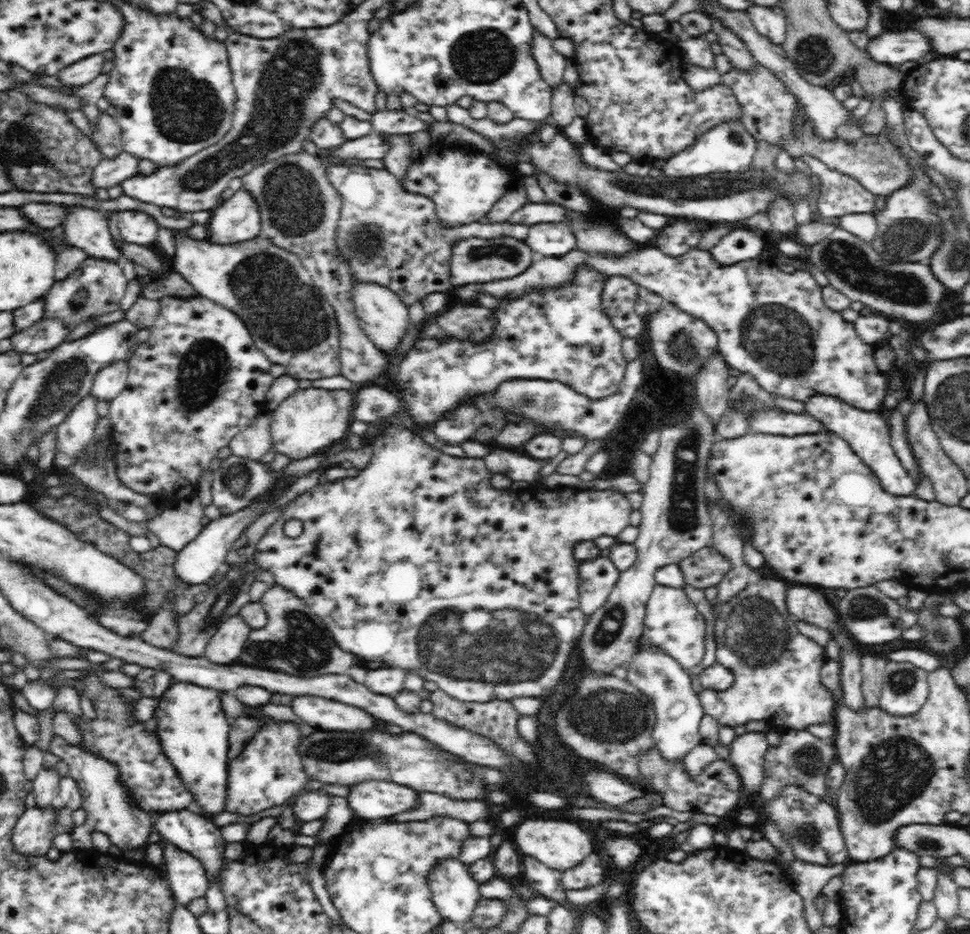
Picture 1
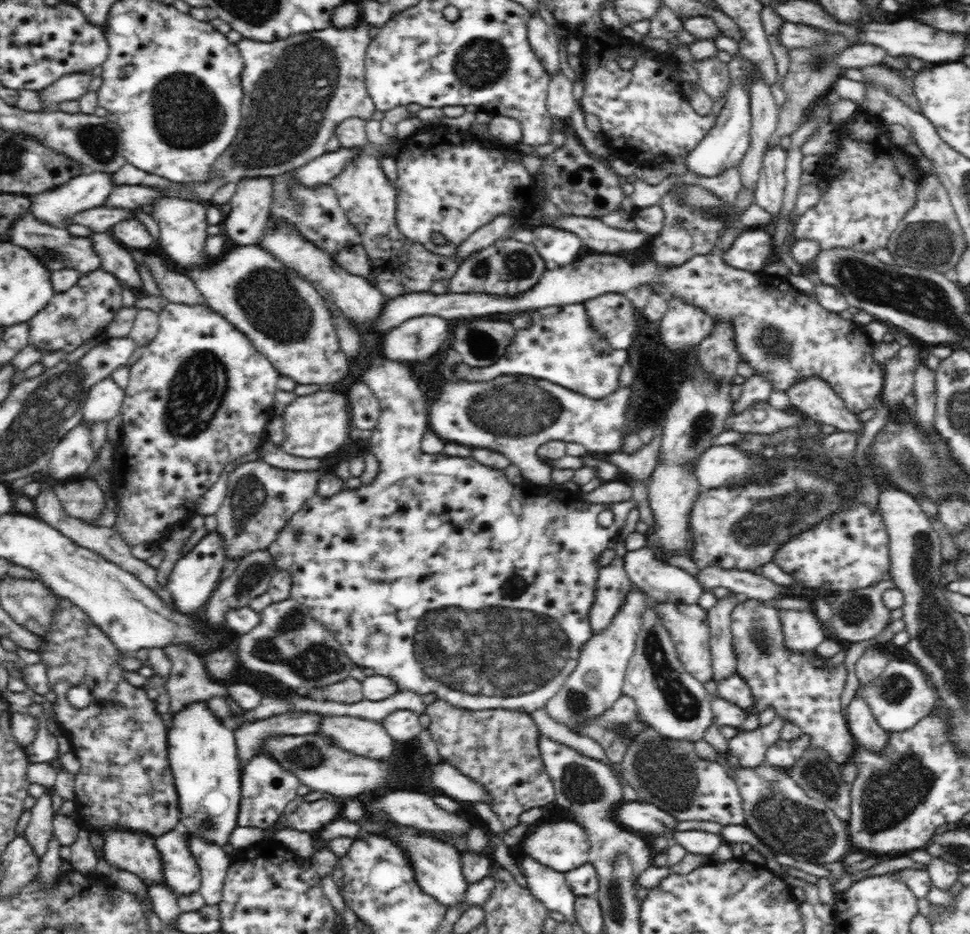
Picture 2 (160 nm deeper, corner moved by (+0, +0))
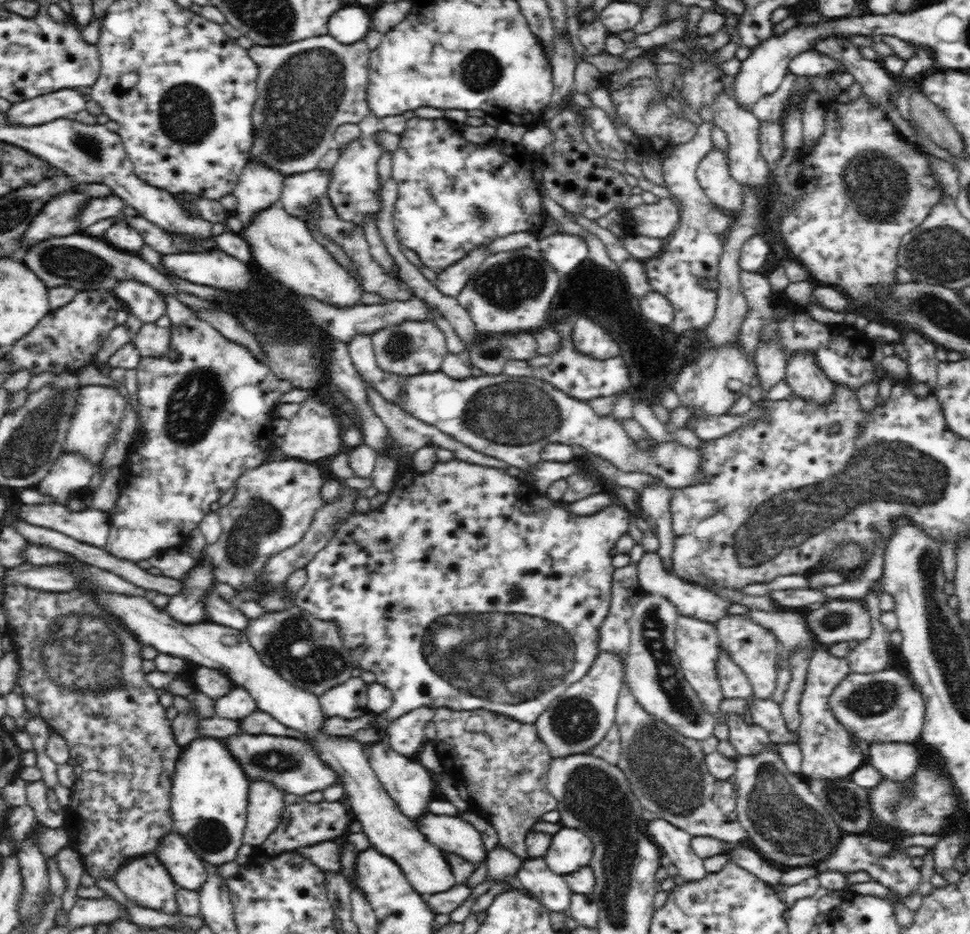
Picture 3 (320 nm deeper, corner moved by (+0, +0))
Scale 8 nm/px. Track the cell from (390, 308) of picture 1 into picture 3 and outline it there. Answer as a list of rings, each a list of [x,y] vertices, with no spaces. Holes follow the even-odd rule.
[[[274,204],[258,213],[249,229],[242,231],[240,236],[249,244],[254,262],[293,292],[336,307],[360,305],[364,296],[361,284],[316,242],[304,220],[294,220],[282,207]]]

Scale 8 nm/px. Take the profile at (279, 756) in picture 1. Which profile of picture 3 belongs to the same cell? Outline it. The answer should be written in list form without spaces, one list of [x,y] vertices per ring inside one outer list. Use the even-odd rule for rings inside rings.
[[[250,782],[244,844],[254,849],[260,848],[270,838],[282,818],[284,794],[270,782]]]

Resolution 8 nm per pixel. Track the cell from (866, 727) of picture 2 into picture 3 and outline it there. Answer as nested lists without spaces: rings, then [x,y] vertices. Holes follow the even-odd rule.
[[[887,742],[872,745],[870,748],[871,765],[880,771],[884,778],[891,780],[900,780],[904,783],[915,774],[918,766],[917,747],[911,743]]]

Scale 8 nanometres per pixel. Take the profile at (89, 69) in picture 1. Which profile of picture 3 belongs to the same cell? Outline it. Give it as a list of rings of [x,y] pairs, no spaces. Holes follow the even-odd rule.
[[[60,90],[14,104],[7,112],[10,124],[39,126],[58,118],[74,117],[86,111],[87,101],[78,90]]]

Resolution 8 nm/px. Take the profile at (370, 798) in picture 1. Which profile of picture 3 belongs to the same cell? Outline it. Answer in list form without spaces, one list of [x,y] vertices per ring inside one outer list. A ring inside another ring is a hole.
[[[428,810],[416,821],[418,821],[416,825],[427,838],[427,842],[433,843],[441,851],[466,859],[466,862],[472,863],[474,868],[487,859],[488,850],[484,846],[480,832],[472,824],[461,820],[460,815],[434,815]]]

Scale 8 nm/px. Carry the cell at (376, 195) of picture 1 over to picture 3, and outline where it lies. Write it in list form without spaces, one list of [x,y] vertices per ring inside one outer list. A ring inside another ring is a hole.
[[[375,136],[366,139],[362,137],[338,150],[340,156],[330,172],[330,184],[326,190],[326,197],[333,203],[334,211],[340,219],[349,220],[361,226],[364,218],[368,218],[368,214],[376,218],[380,211],[378,160],[382,158],[384,151]]]

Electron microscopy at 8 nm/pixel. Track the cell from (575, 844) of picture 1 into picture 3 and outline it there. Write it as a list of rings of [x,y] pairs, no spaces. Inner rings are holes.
[[[562,827],[560,832],[554,834],[551,839],[550,848],[547,850],[545,861],[556,874],[567,875],[580,870],[582,867],[590,867],[593,857],[593,845],[590,838],[586,836],[584,831]]]

